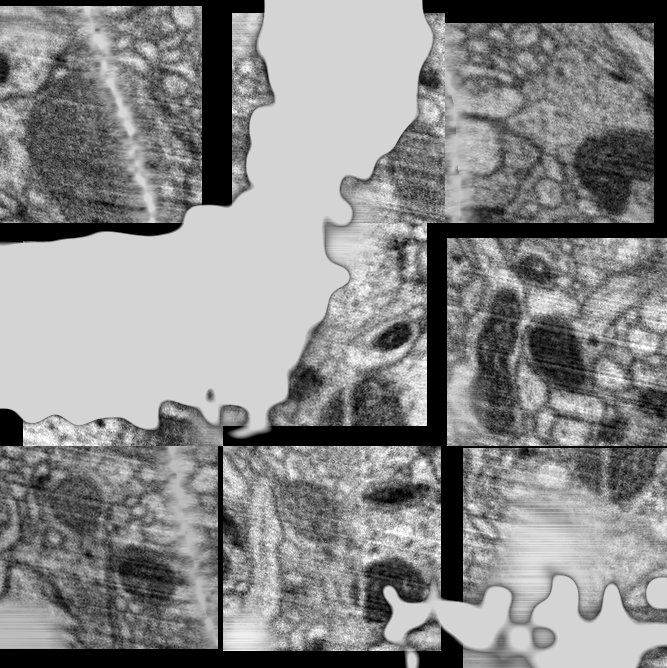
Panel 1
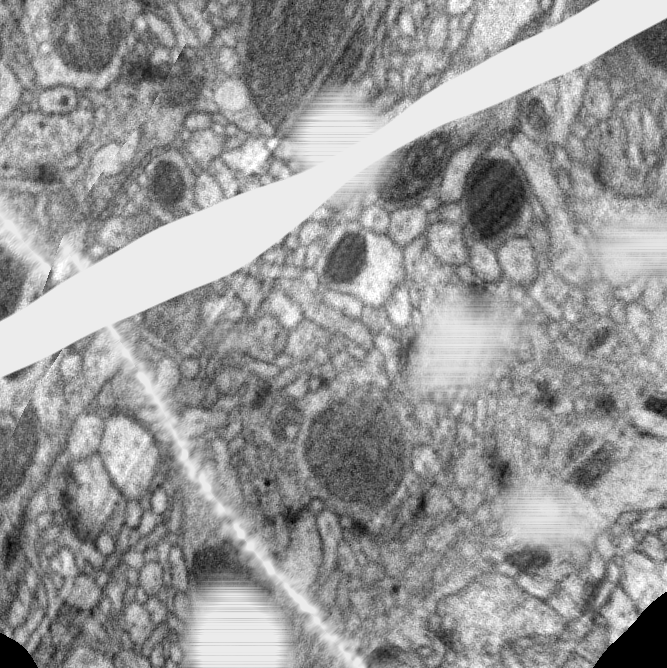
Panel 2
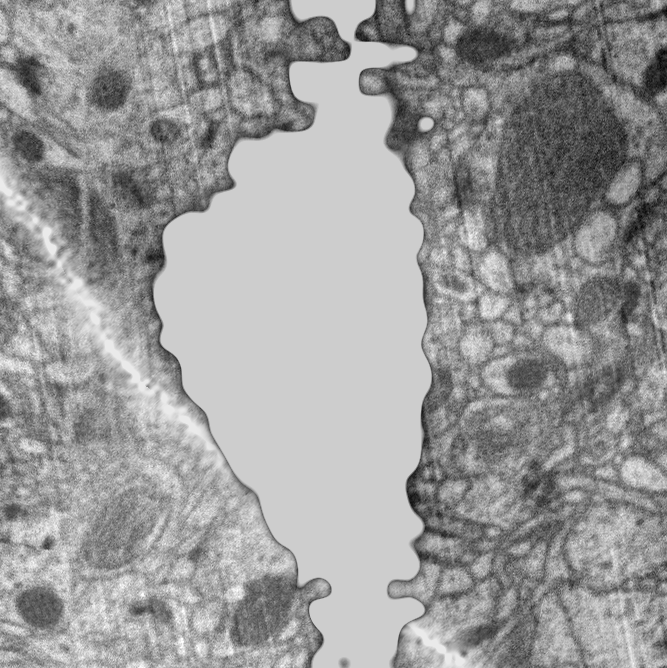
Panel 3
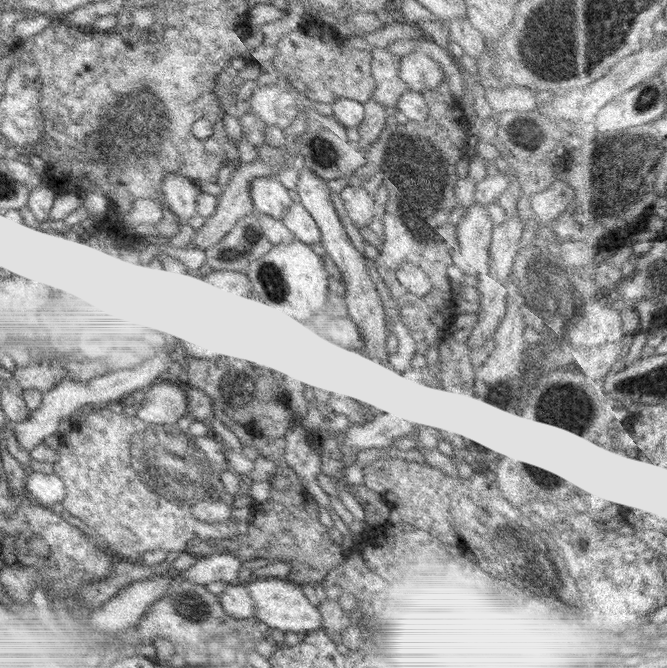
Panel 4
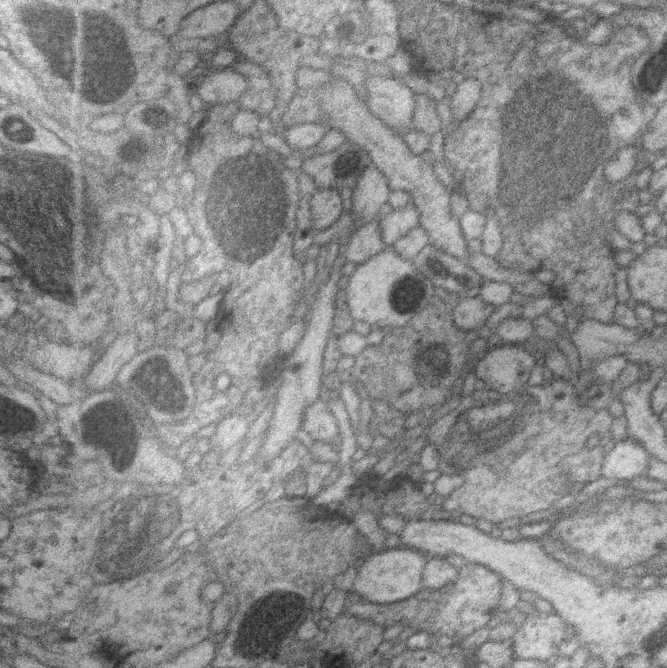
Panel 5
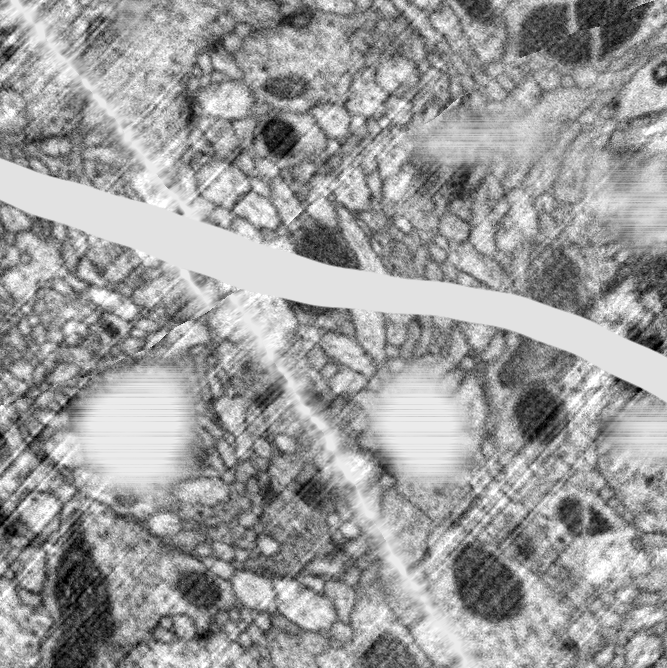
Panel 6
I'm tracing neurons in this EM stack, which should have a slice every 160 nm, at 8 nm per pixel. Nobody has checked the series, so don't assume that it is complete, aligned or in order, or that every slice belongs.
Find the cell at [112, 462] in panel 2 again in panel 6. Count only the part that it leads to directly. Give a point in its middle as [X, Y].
[312, 613]

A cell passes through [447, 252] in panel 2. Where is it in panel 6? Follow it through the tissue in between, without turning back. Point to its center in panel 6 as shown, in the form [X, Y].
[348, 186]

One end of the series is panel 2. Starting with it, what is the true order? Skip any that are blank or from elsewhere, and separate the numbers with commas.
2, 1, 3, 5, 4, 6

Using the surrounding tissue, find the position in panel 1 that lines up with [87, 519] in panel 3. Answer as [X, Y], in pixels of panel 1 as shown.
[343, 500]

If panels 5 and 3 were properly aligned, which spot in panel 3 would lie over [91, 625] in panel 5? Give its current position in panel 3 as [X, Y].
[83, 617]

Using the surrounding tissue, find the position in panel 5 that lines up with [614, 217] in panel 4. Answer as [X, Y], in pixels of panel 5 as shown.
[51, 252]

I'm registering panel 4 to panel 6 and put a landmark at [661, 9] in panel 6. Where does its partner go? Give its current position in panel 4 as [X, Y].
[646, 20]

